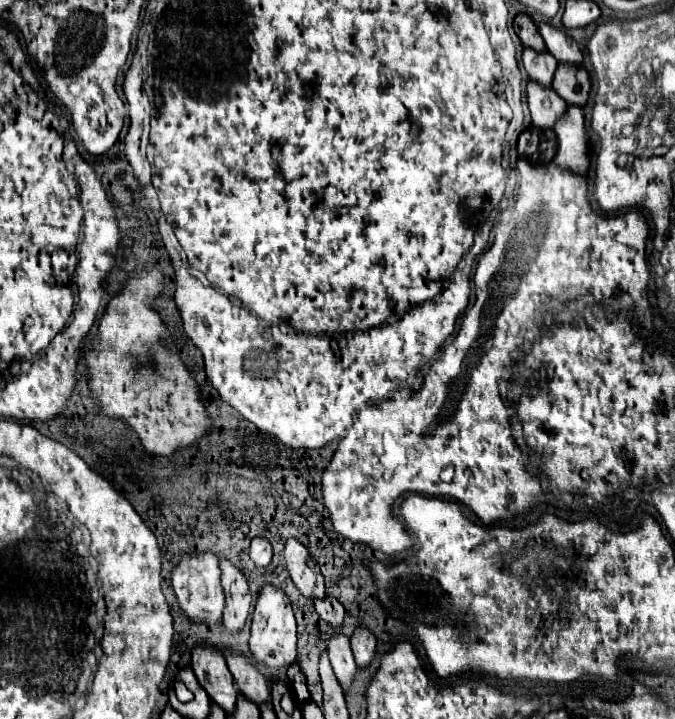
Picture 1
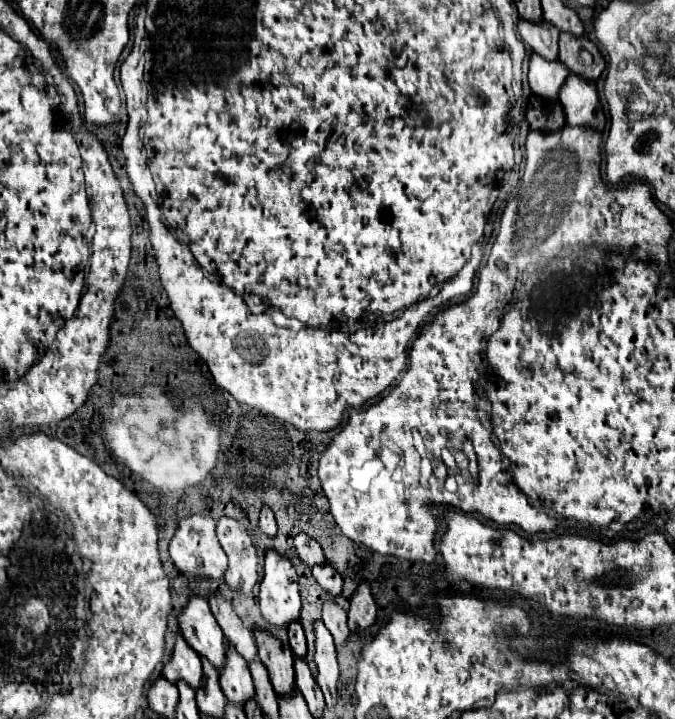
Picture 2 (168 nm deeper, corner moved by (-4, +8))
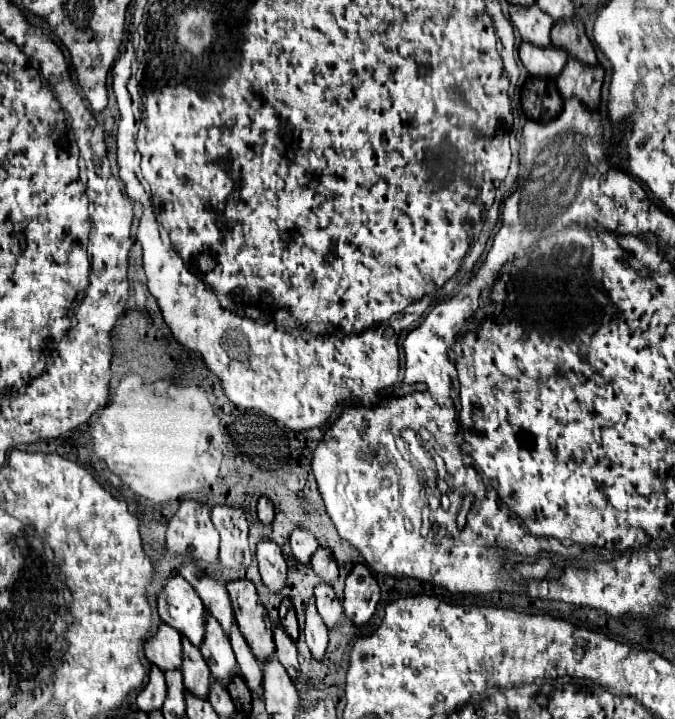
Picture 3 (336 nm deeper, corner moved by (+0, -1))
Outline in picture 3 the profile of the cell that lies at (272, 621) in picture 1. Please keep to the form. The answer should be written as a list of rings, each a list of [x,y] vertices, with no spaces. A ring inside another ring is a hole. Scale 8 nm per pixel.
[[[262,541],[256,547],[260,577],[270,593],[280,593],[286,587],[286,561],[282,551],[272,541]]]

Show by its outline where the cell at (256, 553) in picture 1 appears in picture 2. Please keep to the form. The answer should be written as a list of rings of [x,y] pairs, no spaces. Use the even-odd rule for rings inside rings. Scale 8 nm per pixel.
[[[262,506],[260,510],[260,528],[266,536],[276,536],[276,520],[268,506]]]

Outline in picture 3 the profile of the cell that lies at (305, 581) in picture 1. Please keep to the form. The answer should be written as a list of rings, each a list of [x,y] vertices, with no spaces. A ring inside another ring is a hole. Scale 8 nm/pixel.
[[[294,529],[292,535],[290,535],[290,547],[292,547],[294,559],[300,561],[302,565],[308,565],[310,559],[312,559],[312,555],[316,553],[318,541],[314,539],[314,535],[310,531]]]

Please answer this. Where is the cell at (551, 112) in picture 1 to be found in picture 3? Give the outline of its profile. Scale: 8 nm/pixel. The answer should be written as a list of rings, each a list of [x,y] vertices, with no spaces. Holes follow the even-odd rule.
[[[522,43],[520,61],[526,67],[526,71],[530,73],[530,77],[556,79],[562,73],[568,61],[568,55],[564,55],[564,51],[556,51],[552,45],[550,47],[532,47],[528,43]]]

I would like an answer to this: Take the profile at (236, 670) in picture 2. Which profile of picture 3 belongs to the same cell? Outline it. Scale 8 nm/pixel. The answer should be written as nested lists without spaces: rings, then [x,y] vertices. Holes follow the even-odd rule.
[[[206,615],[206,635],[200,651],[212,671],[214,681],[226,687],[236,677],[238,663],[226,633],[222,631],[220,623],[212,615]]]

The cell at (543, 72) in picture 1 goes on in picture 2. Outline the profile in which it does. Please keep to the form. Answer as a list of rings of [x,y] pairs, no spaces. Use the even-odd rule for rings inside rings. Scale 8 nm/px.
[[[520,18],[518,22],[518,32],[524,40],[524,44],[528,44],[532,48],[532,52],[548,58],[548,60],[556,60],[558,58],[558,34],[556,26],[552,26],[550,22],[524,22]]]

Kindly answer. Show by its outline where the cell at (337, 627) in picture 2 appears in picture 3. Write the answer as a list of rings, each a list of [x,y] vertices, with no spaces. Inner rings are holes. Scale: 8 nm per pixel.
[[[328,583],[316,585],[316,607],[328,629],[334,629],[342,619],[342,603]]]

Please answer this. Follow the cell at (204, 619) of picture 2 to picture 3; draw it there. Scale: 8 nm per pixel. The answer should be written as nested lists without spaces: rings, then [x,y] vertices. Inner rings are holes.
[[[172,577],[166,583],[158,595],[158,613],[166,625],[178,629],[192,645],[202,645],[206,609],[184,577]]]

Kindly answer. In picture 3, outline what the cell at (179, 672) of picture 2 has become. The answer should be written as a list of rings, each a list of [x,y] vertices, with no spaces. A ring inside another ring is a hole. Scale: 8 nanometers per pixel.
[[[162,623],[150,643],[144,645],[144,653],[148,661],[164,673],[182,669],[182,635],[174,627]]]

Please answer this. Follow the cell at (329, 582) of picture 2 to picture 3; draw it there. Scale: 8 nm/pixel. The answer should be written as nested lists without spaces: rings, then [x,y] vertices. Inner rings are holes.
[[[318,549],[312,555],[312,569],[314,573],[328,585],[334,585],[338,581],[338,565],[334,561],[334,557],[326,551],[326,549]]]

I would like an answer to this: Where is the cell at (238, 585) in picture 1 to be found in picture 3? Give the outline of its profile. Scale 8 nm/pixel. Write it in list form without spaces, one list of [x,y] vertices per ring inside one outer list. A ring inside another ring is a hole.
[[[216,505],[212,509],[212,523],[220,533],[220,567],[248,569],[252,551],[248,547],[248,521],[240,509]]]

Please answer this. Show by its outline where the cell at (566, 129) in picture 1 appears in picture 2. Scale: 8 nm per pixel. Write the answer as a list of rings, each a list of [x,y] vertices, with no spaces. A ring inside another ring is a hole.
[[[570,74],[560,88],[558,98],[564,106],[568,124],[604,130],[606,118],[594,82],[584,82],[584,78],[576,78],[576,74]]]

